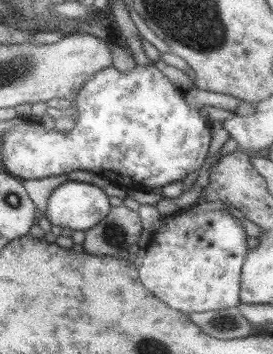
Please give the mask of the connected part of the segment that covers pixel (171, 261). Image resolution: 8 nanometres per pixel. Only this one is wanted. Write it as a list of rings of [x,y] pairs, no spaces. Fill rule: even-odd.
[[[196,205],[169,217],[159,231],[152,234],[145,257],[137,263],[138,274],[145,289],[171,309],[190,315],[193,312],[224,310],[238,307],[240,303],[240,279],[243,262],[249,252],[245,230],[240,221],[227,210],[207,212],[203,205]]]

